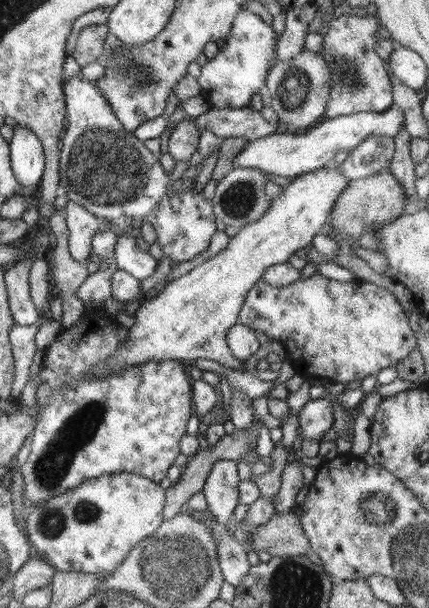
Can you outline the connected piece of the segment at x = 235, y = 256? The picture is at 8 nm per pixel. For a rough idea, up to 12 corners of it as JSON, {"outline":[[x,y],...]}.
{"outline":[[297,175],[263,217],[136,309],[90,373],[227,347],[247,292],[312,244],[349,179]]}

